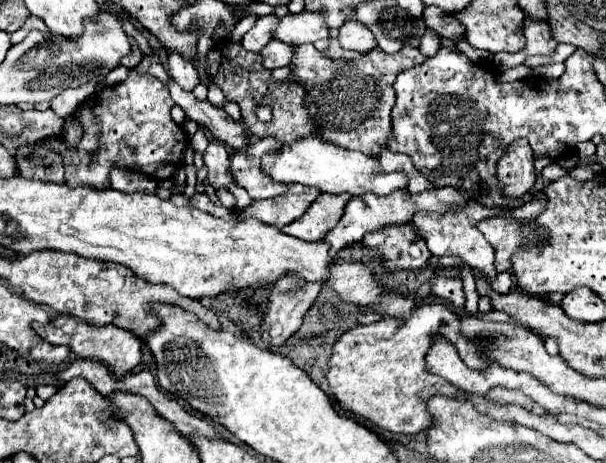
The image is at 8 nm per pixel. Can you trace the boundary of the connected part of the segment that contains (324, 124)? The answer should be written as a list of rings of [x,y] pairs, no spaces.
[[[313,45],[295,47],[293,59],[293,79],[301,81],[307,89],[307,105],[313,115],[319,109],[319,137],[323,141],[335,143],[339,147],[357,149],[365,155],[373,155],[377,147],[385,147],[391,133],[391,109],[395,105],[395,77],[423,63],[419,49],[403,47],[401,51],[387,55],[379,47],[375,47],[365,59],[357,61],[331,61],[321,55]]]

